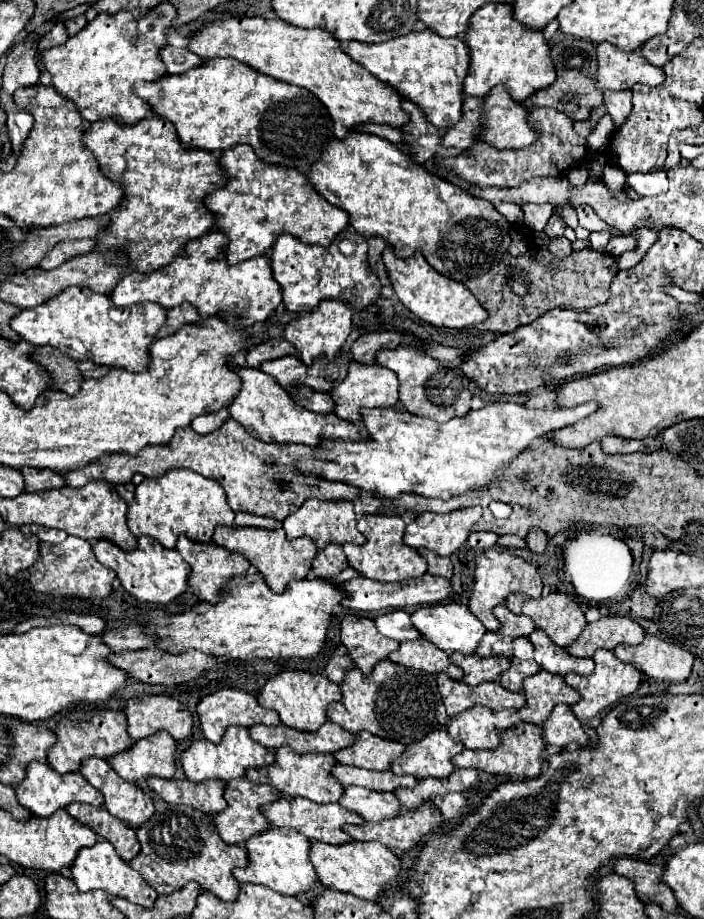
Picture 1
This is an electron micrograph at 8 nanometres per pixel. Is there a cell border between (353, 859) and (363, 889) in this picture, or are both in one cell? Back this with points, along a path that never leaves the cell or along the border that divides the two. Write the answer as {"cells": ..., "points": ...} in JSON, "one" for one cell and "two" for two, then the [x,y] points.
{"cells":"one","points":[[365,889]]}

